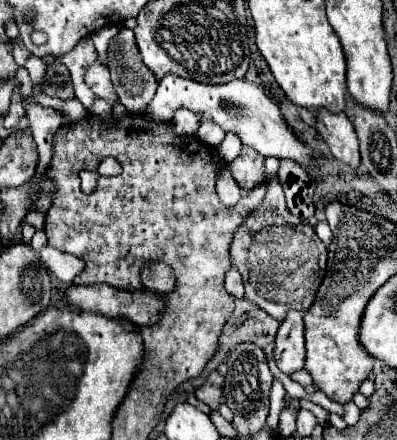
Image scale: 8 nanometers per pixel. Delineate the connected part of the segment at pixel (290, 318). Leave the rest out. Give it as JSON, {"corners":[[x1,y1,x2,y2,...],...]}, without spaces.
{"corners":[[287,313,281,321,275,339,275,363,277,367,291,375,305,367,305,341,303,341,303,313]]}

